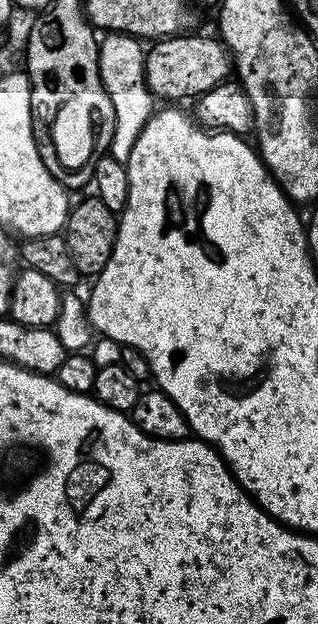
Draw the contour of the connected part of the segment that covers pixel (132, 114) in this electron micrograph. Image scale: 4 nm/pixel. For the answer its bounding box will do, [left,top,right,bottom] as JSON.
[100,33,154,164]

